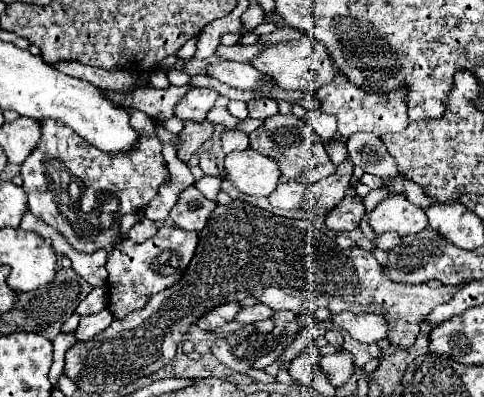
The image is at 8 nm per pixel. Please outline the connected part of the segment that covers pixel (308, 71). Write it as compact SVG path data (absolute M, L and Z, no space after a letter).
M308 35L294 39L294 41L272 45L264 53L260 53L260 57L252 59L252 67L270 75L280 89L290 89L298 93L316 91L334 79L334 65L328 57L328 51L324 49L324 45L320 45L316 39Z

